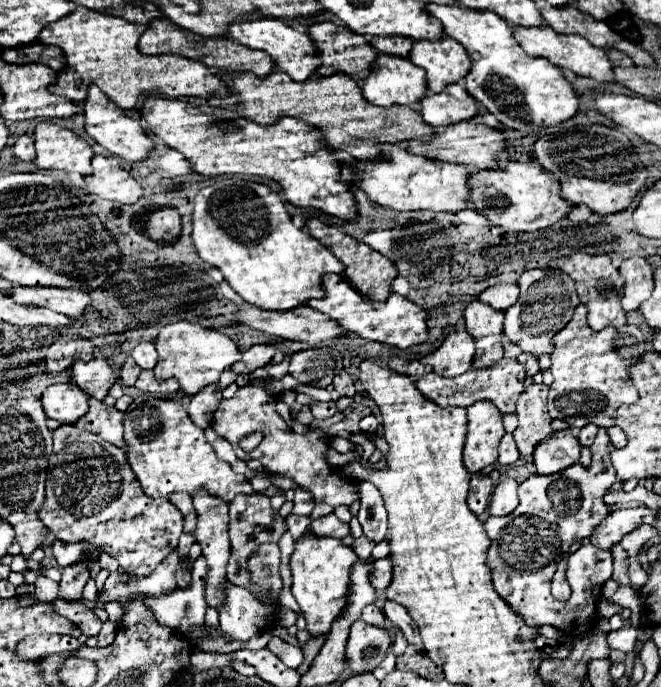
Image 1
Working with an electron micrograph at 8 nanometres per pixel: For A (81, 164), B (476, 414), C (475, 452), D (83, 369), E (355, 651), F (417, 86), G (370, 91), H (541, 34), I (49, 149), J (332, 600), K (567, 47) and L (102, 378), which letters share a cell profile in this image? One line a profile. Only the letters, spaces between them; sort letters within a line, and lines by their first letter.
A I
B C
D L
E
F G
H K
J

